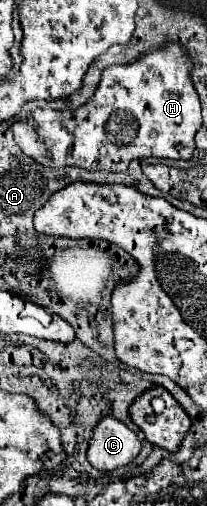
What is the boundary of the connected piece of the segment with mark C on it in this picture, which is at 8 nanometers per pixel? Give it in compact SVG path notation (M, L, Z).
M101 418L93 430L87 448L87 460L97 470L115 470L129 464L141 450L141 442L133 430L119 420Z

